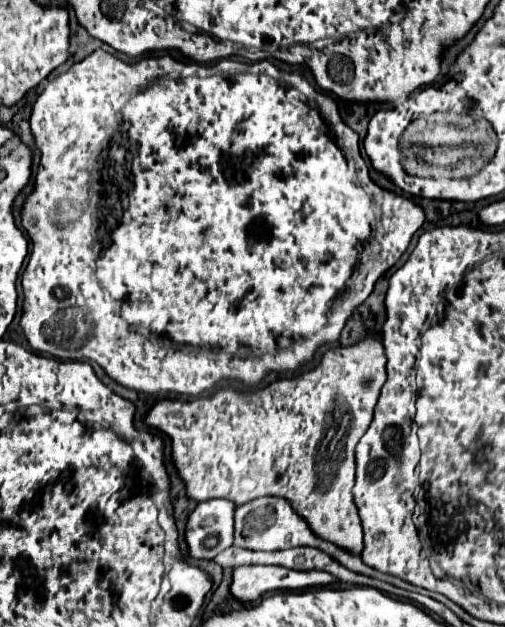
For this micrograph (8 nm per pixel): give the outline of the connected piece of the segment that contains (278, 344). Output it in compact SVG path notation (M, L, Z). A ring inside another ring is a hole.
M95 50L91 56L87 56L85 60L73 64L65 74L57 76L53 82L49 82L45 86L45 90L41 92L41 96L35 100L33 104L33 112L31 112L31 130L33 130L33 136L35 136L35 144L39 146L41 150L41 164L39 164L39 176L35 180L35 190L31 192L31 196L27 198L25 206L23 206L23 228L27 230L29 238L31 238L31 244L33 244L33 252L31 252L31 258L29 258L29 264L23 272L23 292L25 292L25 302L23 302L23 318L21 318L21 326L23 326L23 332L29 340L29 344L35 348L35 350L41 350L41 352L47 352L55 358L61 358L61 360L93 360L97 362L113 380L117 380L119 384L127 386L127 388L135 388L135 390L141 390L141 392L147 392L147 394L155 394L155 392L177 392L181 396L201 396L205 390L211 390L217 382L221 380L241 380L245 386L257 386L261 382L261 378L269 372L269 370L275 370L275 372L281 372L281 370L297 370L301 364L309 362L315 354L315 350L327 342L335 342L339 338L339 332L347 320L347 316L351 314L351 310L361 304L373 290L377 278L387 272L399 258L401 254L407 250L413 234L421 228L423 220L425 220L425 214L423 214L423 208L413 204L411 200L403 198L403 196L397 196L397 194L391 194L387 190L381 190L379 186L375 186L371 180L369 180L369 170L367 166L363 166L363 181L359 181L359 150L353 154L353 158L345 152L343 143L354 143L359 148L360 137L357 132L353 132L349 126L343 124L343 119L339 114L338 102L329 98L327 94L321 94L317 92L314 87L311 87L309 81L303 78L301 74L287 74L287 72L278 69L271 61L262 60L255 63L242 63L237 60L223 59L213 64L213 66L199 66L199 64L185 64L185 62L177 62L173 60L171 56L163 56L163 58L151 58L151 60L141 60L137 64L125 64L121 60L117 60L113 54L105 52L105 50ZM353 272L359 272L359 292L353 290L353 294L349 292L351 290L351 274Z

